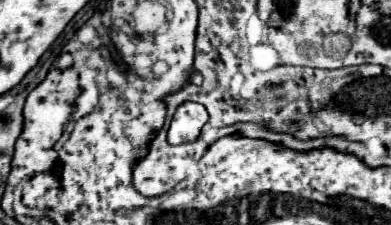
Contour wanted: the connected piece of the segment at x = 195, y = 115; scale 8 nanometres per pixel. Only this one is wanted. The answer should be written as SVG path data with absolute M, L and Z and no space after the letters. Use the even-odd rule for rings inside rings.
M194 102L180 104L168 128L168 144L184 144L184 142L196 140L206 120L208 120L208 114L204 106Z

